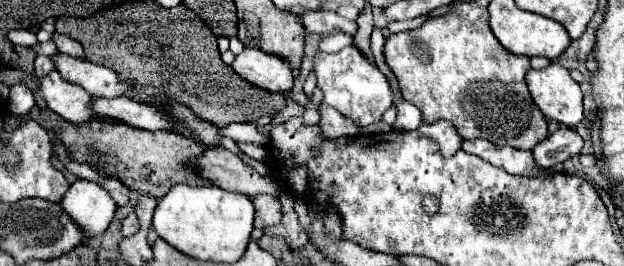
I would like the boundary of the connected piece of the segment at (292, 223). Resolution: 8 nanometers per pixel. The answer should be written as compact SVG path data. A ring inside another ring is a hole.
M283 193L279 197L279 201L283 205L283 219L281 219L279 225L265 229L265 233L269 233L271 236L285 237L291 243L291 247L299 249L299 247L305 246L309 239L307 234L303 233L301 225L299 225L299 217L293 209L293 199L287 193Z

